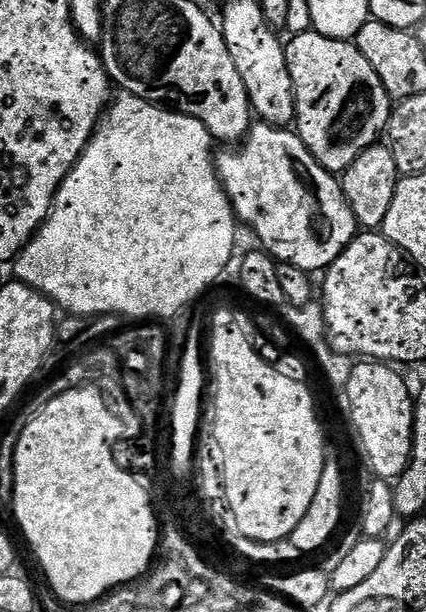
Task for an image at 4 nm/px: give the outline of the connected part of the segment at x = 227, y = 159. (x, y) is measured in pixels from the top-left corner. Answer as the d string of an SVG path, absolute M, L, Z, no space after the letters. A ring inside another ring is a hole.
M254 123L238 148L241 148L238 152L218 151L215 156L217 179L225 187L238 221L258 235L261 248L273 260L289 263L308 274L324 273L359 235L357 219L343 194L340 179L327 171L313 157L311 150L307 150L296 131L289 128L272 128L270 124Z

